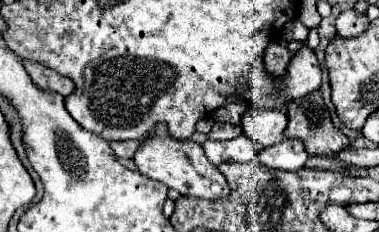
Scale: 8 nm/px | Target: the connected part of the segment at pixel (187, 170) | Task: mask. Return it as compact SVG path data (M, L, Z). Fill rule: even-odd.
M156 123L152 133L148 133L144 137L144 141L140 141L140 147L134 155L134 163L138 167L138 171L154 181L164 183L170 189L176 189L182 195L188 197L198 197L198 199L222 199L230 193L226 179L218 173L218 169L206 159L204 149L200 143L186 139L186 141L178 141L172 139L168 133L168 127L164 123Z

